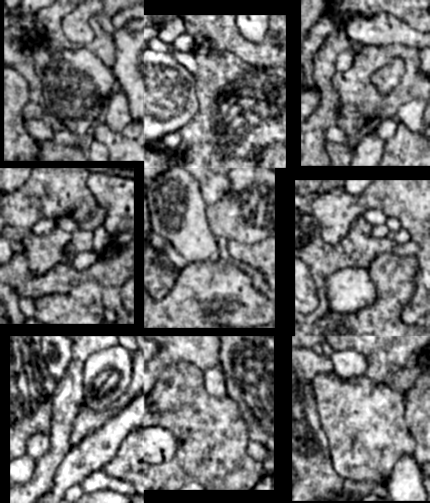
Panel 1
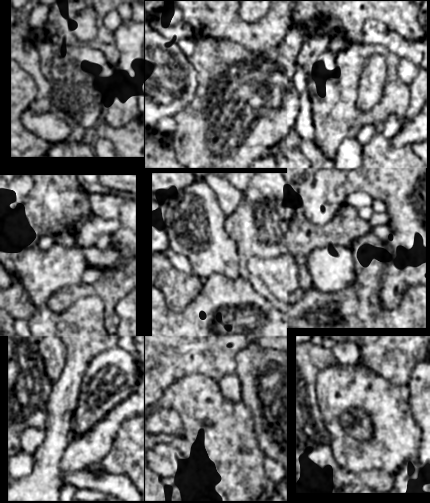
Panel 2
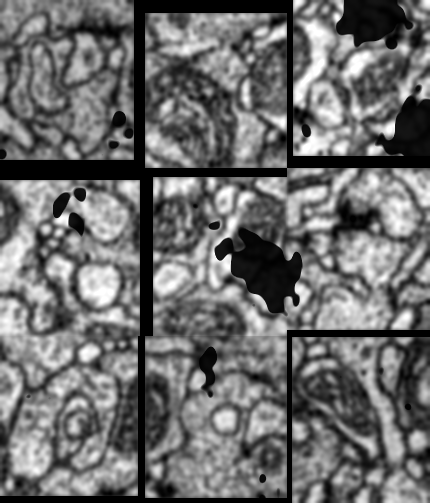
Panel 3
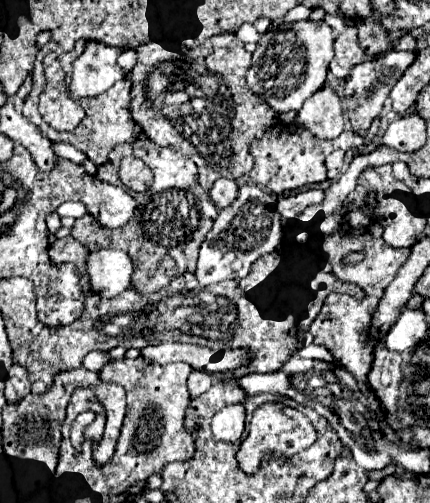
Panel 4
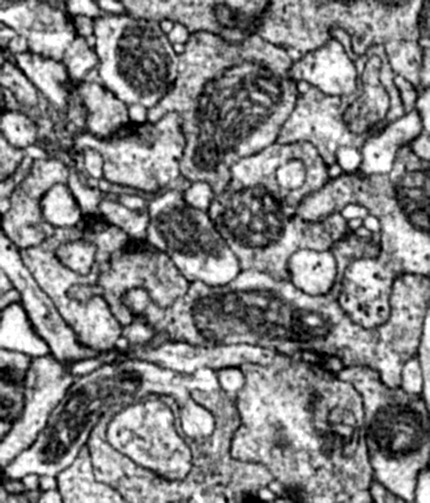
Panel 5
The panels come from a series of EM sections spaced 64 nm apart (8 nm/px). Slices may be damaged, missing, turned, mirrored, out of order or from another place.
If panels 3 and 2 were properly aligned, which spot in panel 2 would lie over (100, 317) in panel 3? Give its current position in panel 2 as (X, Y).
(322, 297)

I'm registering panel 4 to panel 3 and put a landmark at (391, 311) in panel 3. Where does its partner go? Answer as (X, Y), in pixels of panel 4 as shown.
(391, 316)

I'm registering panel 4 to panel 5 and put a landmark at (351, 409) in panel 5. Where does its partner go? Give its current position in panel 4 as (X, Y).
(78, 409)

